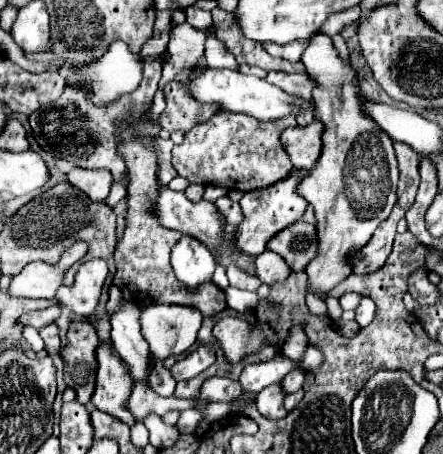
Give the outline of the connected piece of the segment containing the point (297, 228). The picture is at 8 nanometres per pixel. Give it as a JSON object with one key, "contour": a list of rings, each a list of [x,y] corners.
{"contour":[[[304,221],[292,223],[292,227],[274,235],[266,249],[278,253],[292,271],[304,271],[308,259],[316,255],[316,229]]]}

